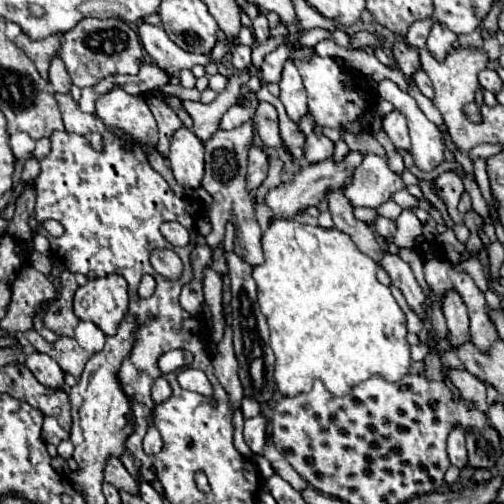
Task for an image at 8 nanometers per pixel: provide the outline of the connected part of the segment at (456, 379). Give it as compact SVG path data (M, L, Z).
M450 370L444 372L446 376L450 376L450 380L454 382L454 386L460 390L462 398L468 402L474 402L474 406L478 406L478 410L482 412L488 411L486 401L486 387L478 378L474 378L470 372L466 370Z

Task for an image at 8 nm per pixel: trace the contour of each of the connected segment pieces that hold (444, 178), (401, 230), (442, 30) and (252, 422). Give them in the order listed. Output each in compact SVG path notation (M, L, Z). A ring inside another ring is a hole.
M444 172L444 174L440 174L440 176L436 178L436 188L438 188L438 196L440 196L440 200L446 204L452 220L454 220L456 224L462 224L462 216L460 216L460 212L458 212L458 208L456 208L460 196L462 196L462 192L464 192L462 178L460 178L458 174L454 174L454 172Z
M412 210L403 211L403 223L396 223L396 227L393 242L400 249L413 248L415 239L423 234L423 225Z
M434 24L432 26L432 30L430 30L430 36L428 36L428 40L426 40L426 48L428 48L428 52L438 60L438 62L442 62L446 56L448 56L448 52L452 50L452 44L456 42L456 34L452 32L452 30L448 30L446 26L442 26L442 24Z
M262 414L244 422L244 440L254 454L262 454L266 440L266 420Z

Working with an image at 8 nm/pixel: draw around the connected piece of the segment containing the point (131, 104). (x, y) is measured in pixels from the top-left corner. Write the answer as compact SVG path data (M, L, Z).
M112 88L96 100L94 116L102 120L104 126L132 136L132 140L140 146L158 144L156 120L144 96L128 94L122 88Z

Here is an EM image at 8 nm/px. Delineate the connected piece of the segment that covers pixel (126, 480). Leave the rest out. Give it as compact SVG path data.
M108 458L106 466L104 466L104 480L108 484L112 484L118 490L126 490L130 494L136 494L138 486L136 480L128 474L128 470L124 468L124 464L118 458Z

